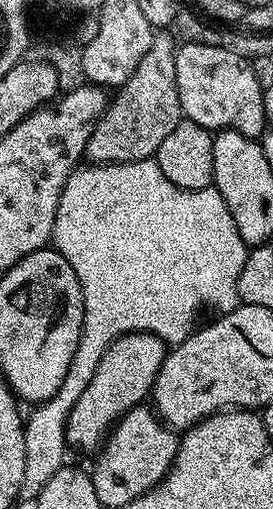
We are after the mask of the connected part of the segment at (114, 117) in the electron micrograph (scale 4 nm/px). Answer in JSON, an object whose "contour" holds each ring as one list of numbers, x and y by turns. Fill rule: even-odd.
{"contour":[[166,33,155,34,148,53,140,57,140,65,136,65,132,77,113,92,106,112,94,126,85,154,91,164,138,163,157,156,164,137,168,137,184,117,176,85,175,50,176,43]]}

